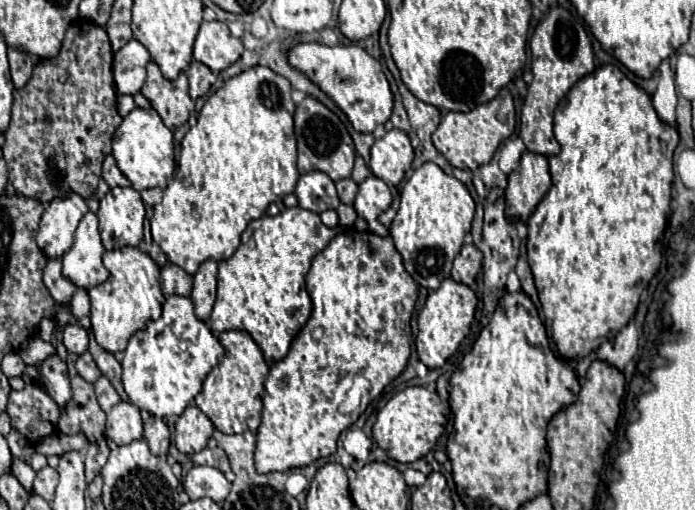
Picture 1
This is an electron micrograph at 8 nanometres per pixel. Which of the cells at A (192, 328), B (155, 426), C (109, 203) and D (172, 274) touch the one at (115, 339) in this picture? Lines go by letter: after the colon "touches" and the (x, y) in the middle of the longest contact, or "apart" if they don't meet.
A: touches (133, 335)
B: apart
C: touches (121, 248)
D: touches (160, 277)

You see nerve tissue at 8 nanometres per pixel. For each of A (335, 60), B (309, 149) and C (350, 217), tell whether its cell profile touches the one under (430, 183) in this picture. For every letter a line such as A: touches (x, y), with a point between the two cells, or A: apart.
A: apart
B: apart
C: apart

